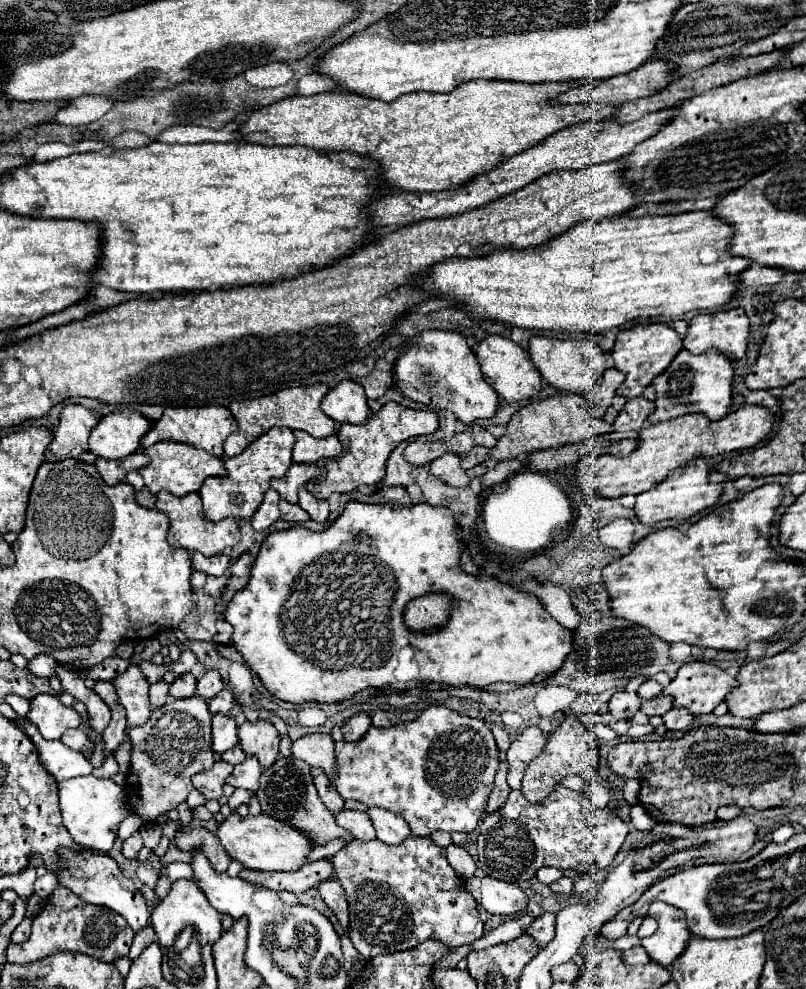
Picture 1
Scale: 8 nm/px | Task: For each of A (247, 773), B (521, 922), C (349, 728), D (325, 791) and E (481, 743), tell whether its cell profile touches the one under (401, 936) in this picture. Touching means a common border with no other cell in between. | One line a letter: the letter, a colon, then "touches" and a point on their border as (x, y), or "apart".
A: apart
B: touches (476, 940)
C: apart
D: apart
E: touches (421, 836)

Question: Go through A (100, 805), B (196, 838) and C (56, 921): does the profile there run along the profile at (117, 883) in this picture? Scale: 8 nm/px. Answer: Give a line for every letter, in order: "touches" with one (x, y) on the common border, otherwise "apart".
A: touches (95, 850)
B: apart
C: touches (98, 905)

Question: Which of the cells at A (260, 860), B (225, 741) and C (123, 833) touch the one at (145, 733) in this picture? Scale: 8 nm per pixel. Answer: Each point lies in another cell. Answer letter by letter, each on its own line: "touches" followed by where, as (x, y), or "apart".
A: apart
B: touches (210, 738)
C: touches (139, 816)

